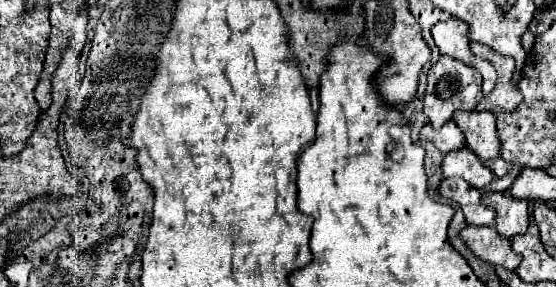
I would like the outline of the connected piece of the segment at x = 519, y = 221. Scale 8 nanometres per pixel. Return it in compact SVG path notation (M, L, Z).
M506 191L506 193L484 193L482 203L496 211L496 231L502 237L512 239L514 235L526 233L528 223L530 223L526 201L514 199Z

